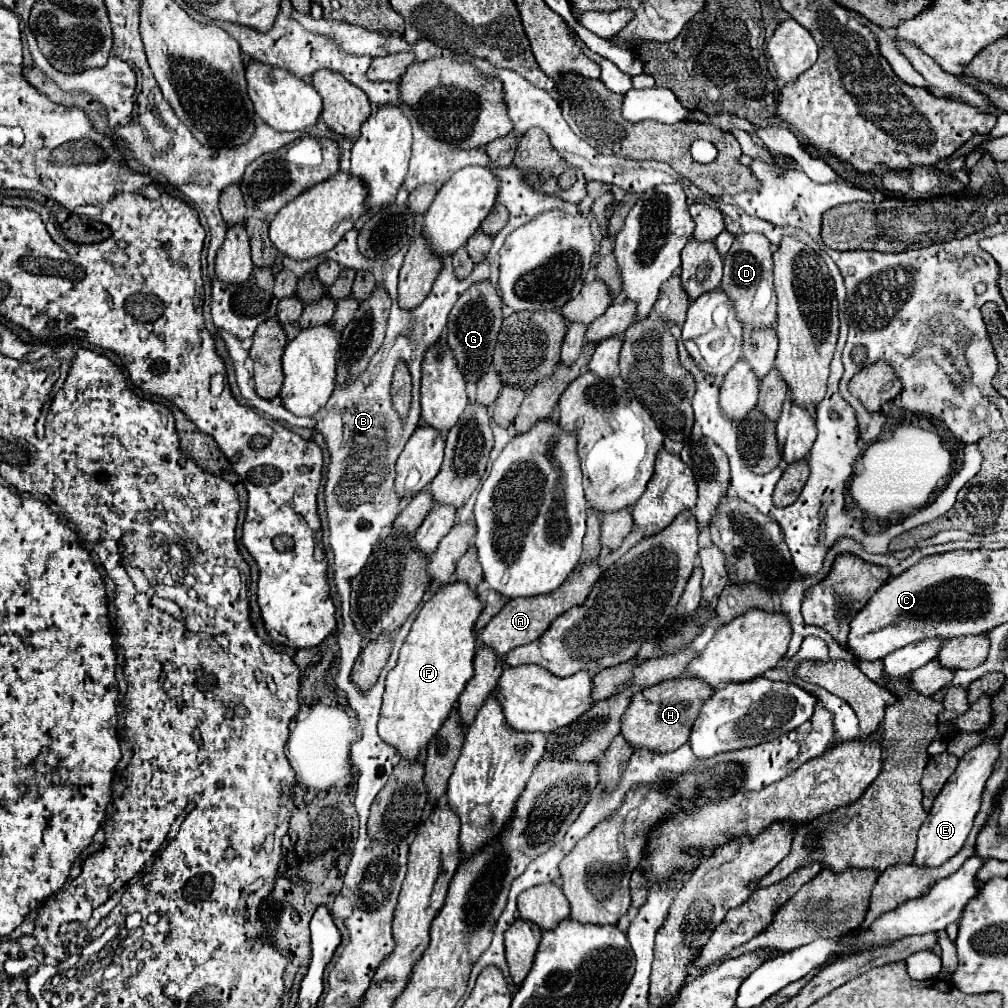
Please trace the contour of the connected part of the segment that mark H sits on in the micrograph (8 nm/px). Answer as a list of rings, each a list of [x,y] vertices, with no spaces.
[[[684,676],[668,682],[664,680],[652,688],[644,688],[632,698],[630,708],[622,718],[622,734],[636,748],[672,752],[672,748],[678,748],[688,740],[692,724],[712,692],[714,690],[708,688],[708,684],[700,684],[700,680]]]

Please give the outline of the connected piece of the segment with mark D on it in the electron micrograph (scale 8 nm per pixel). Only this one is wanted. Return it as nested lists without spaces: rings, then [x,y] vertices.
[[[738,234],[732,248],[724,258],[724,278],[722,290],[734,300],[738,320],[744,324],[746,336],[762,326],[772,326],[776,322],[776,292],[772,282],[772,244],[764,234]]]

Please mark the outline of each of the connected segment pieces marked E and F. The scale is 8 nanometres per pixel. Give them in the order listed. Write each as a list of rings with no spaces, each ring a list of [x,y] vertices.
[[[988,738],[982,744],[978,744],[976,748],[968,750],[958,760],[956,772],[948,778],[948,782],[944,784],[944,788],[936,796],[934,806],[928,812],[928,816],[926,816],[926,820],[924,820],[924,824],[918,832],[918,848],[916,848],[914,864],[940,866],[940,864],[944,864],[946,860],[950,860],[952,856],[956,856],[960,852],[960,848],[964,846],[964,842],[966,842],[966,838],[972,830],[974,816],[980,810],[986,780],[990,778],[990,774],[994,770],[994,764],[1000,756],[998,744],[1000,744],[1000,738]]]
[[[454,580],[452,584],[446,584],[436,592],[420,610],[418,618],[412,624],[412,630],[400,650],[398,664],[388,672],[386,678],[386,692],[384,692],[384,704],[380,712],[380,722],[378,722],[378,734],[382,740],[392,744],[400,754],[408,760],[416,760],[422,750],[426,750],[430,738],[440,730],[444,720],[448,718],[450,710],[456,706],[458,696],[462,694],[466,682],[474,674],[474,654],[476,654],[476,632],[474,624],[484,610],[484,604],[480,602],[478,594],[474,588],[468,584],[462,584]]]

